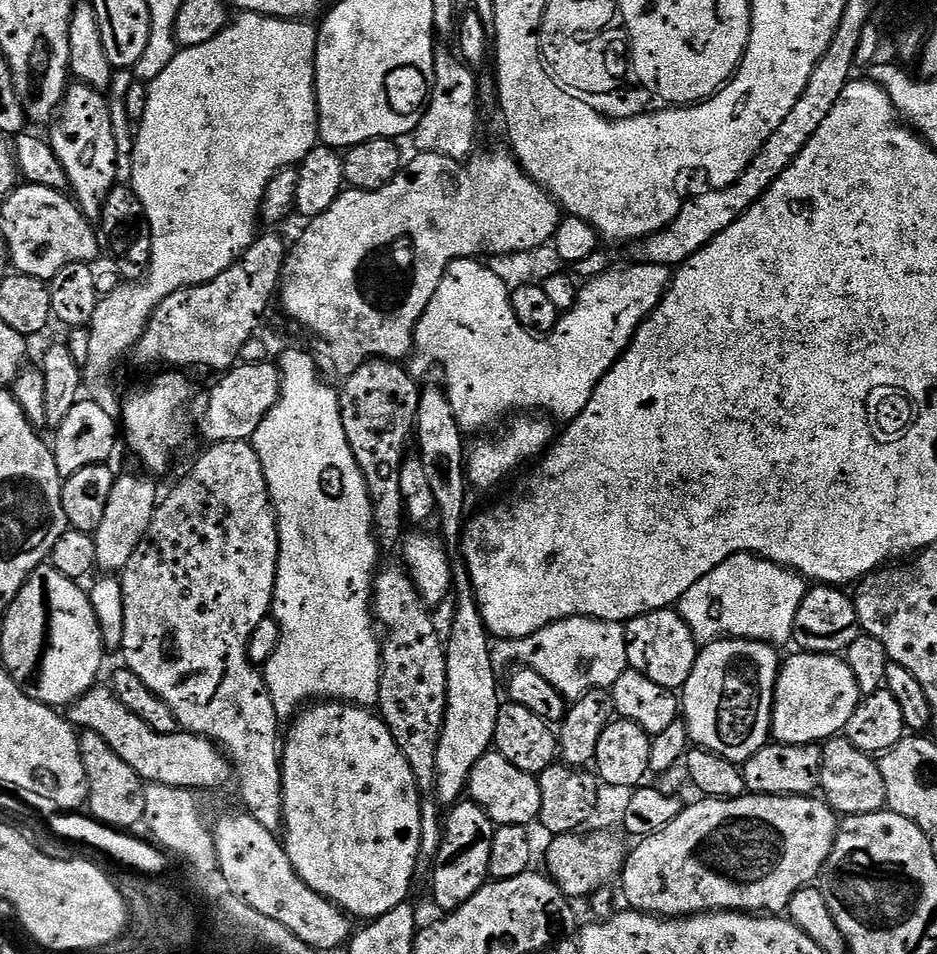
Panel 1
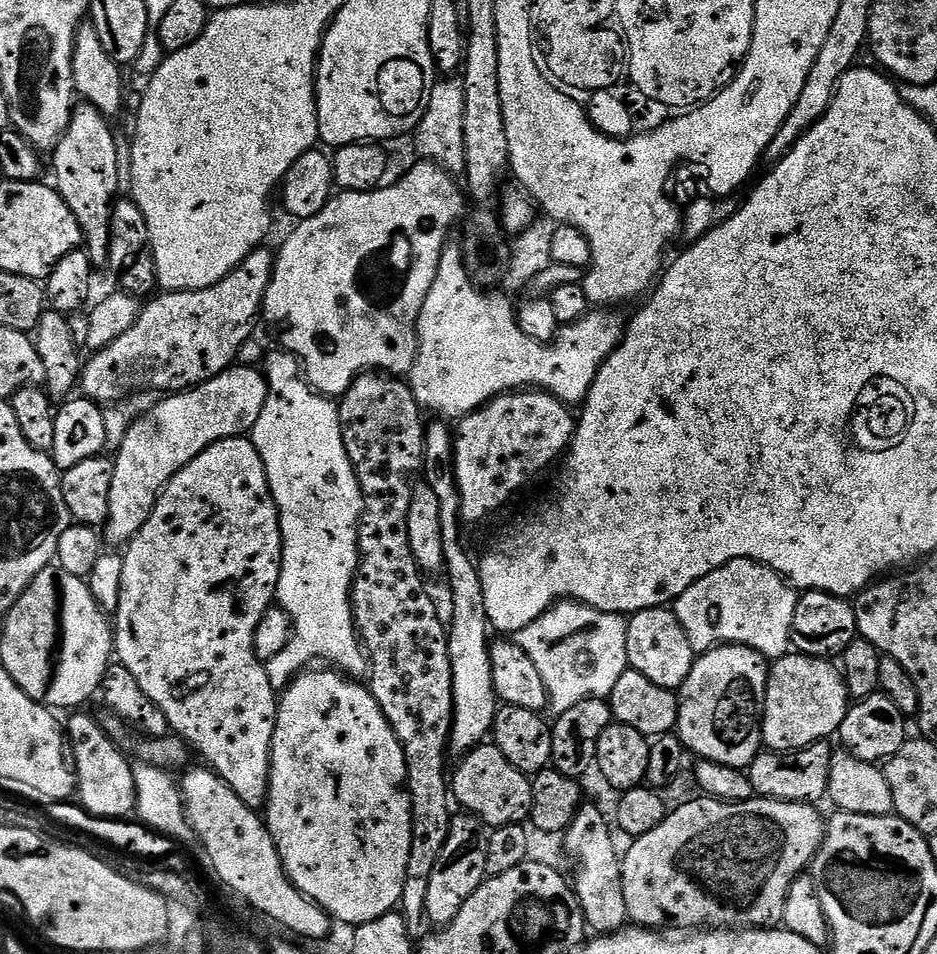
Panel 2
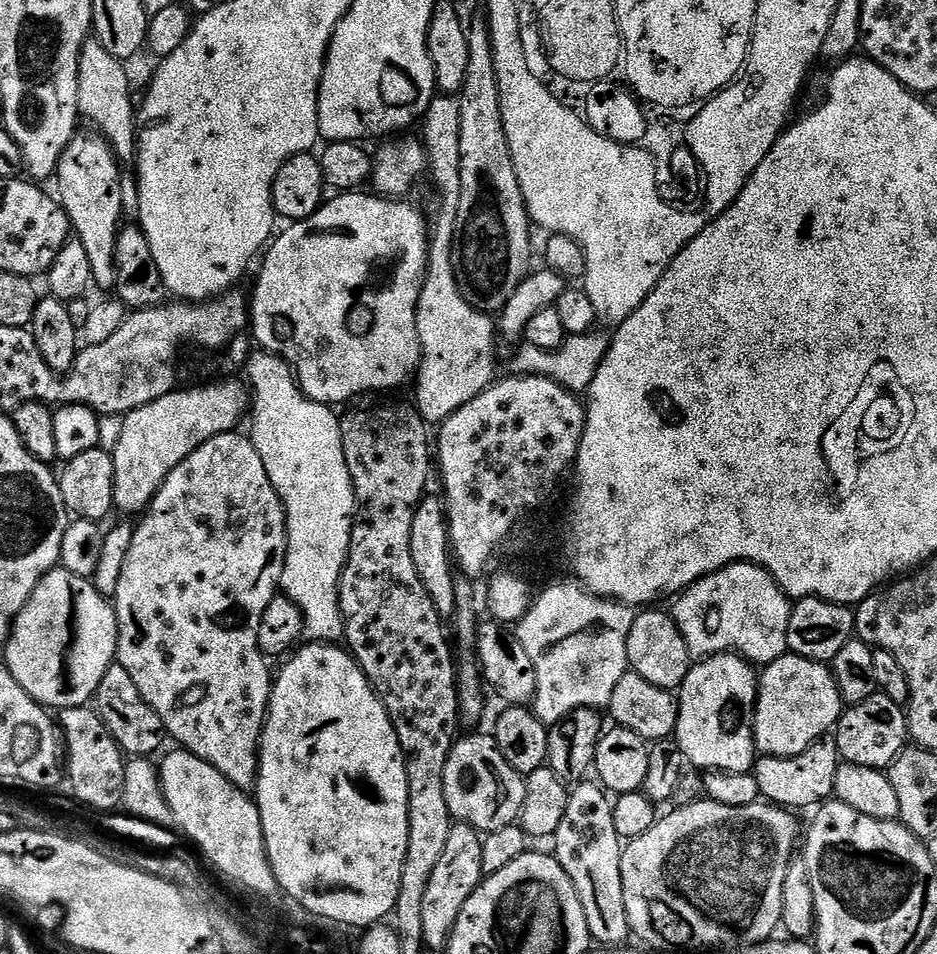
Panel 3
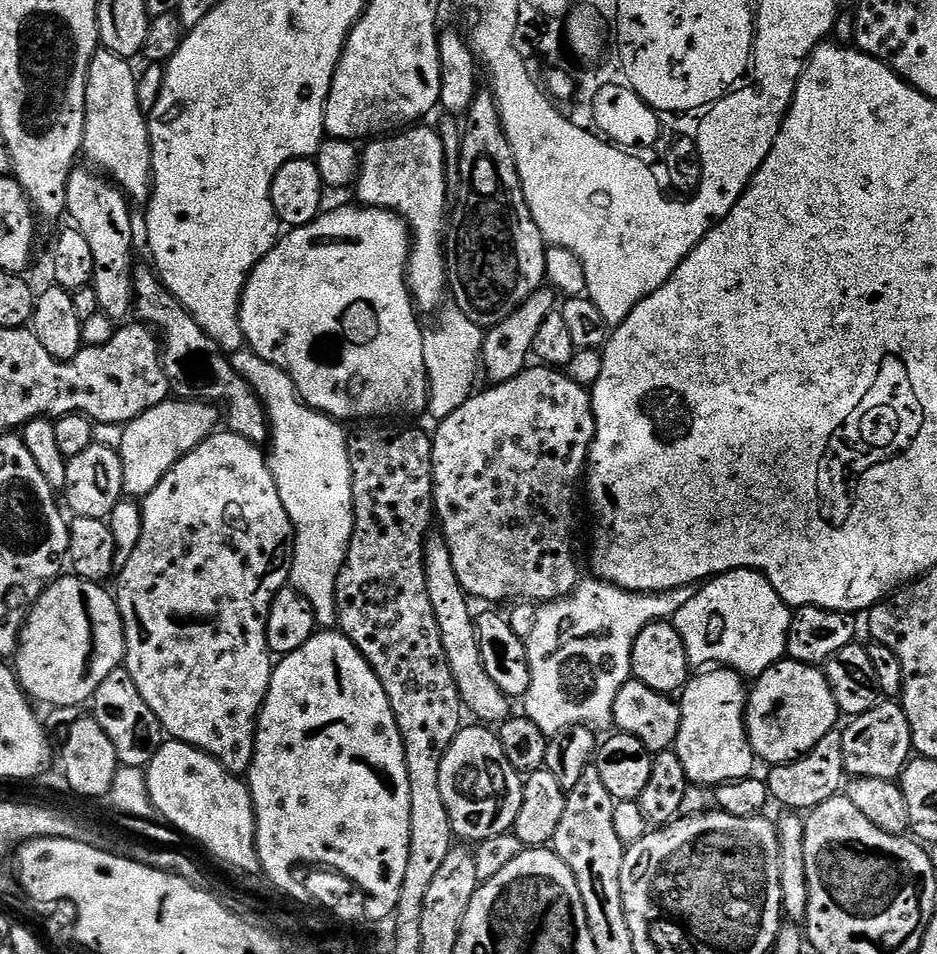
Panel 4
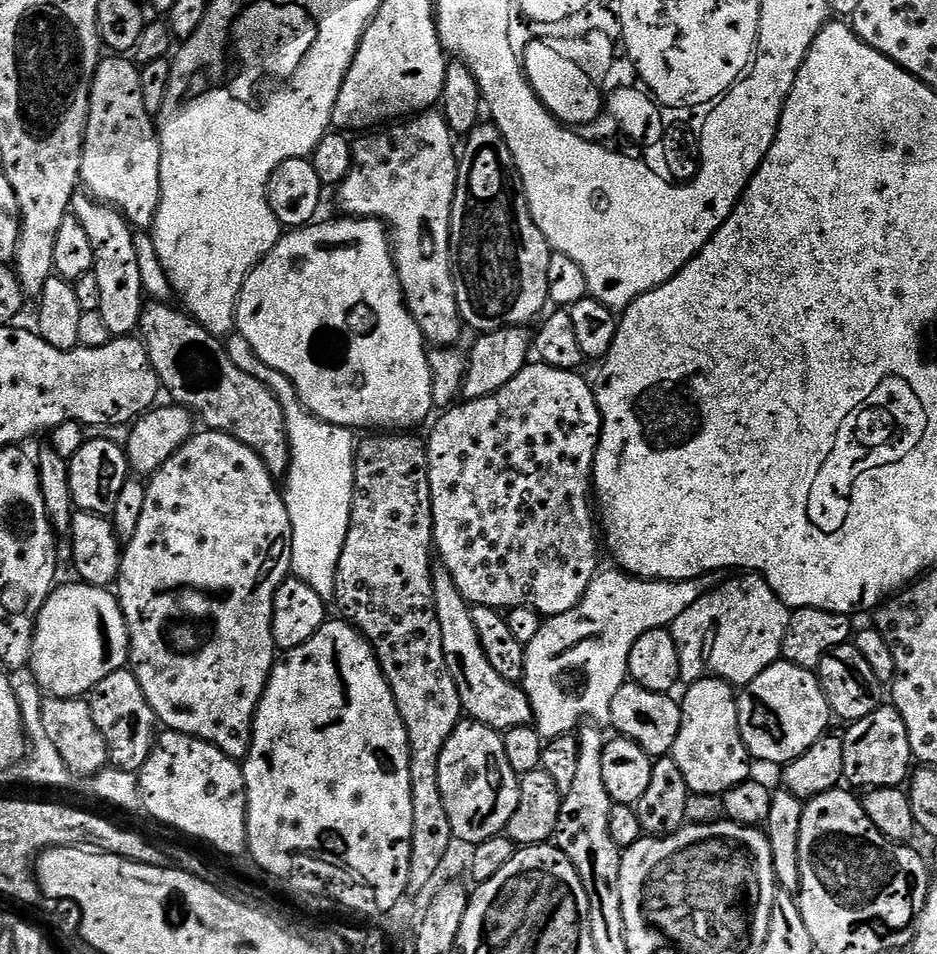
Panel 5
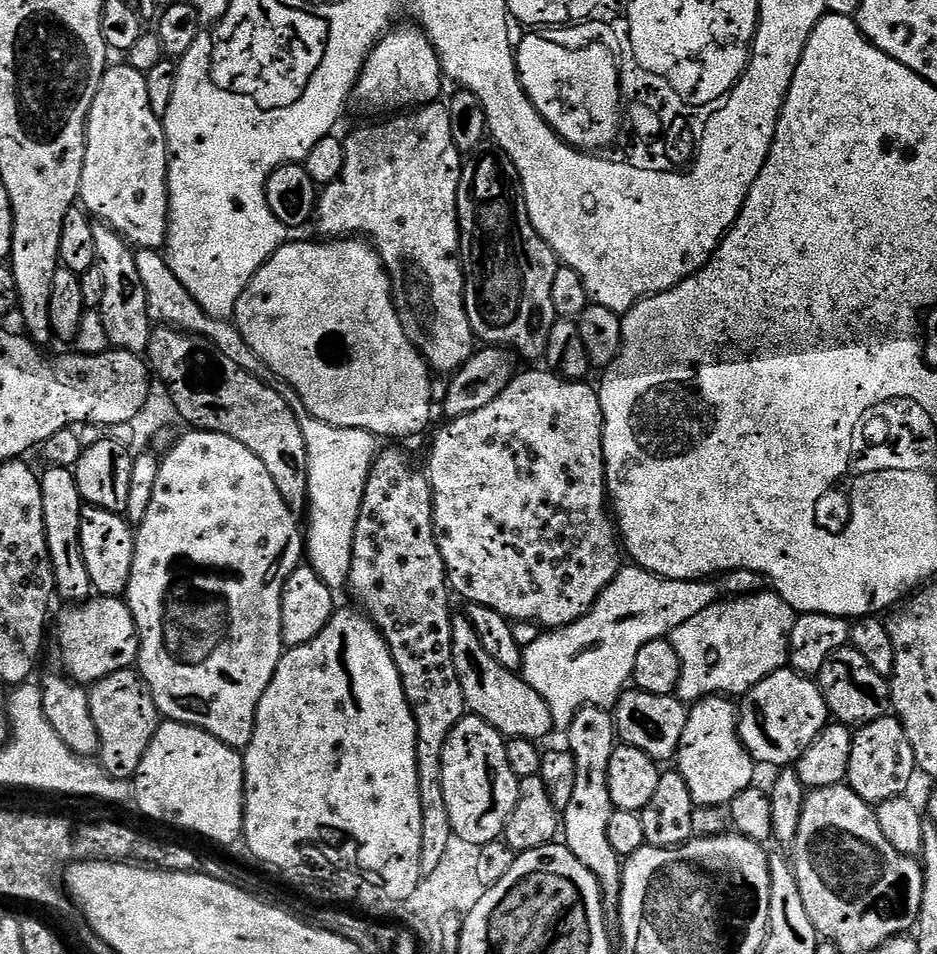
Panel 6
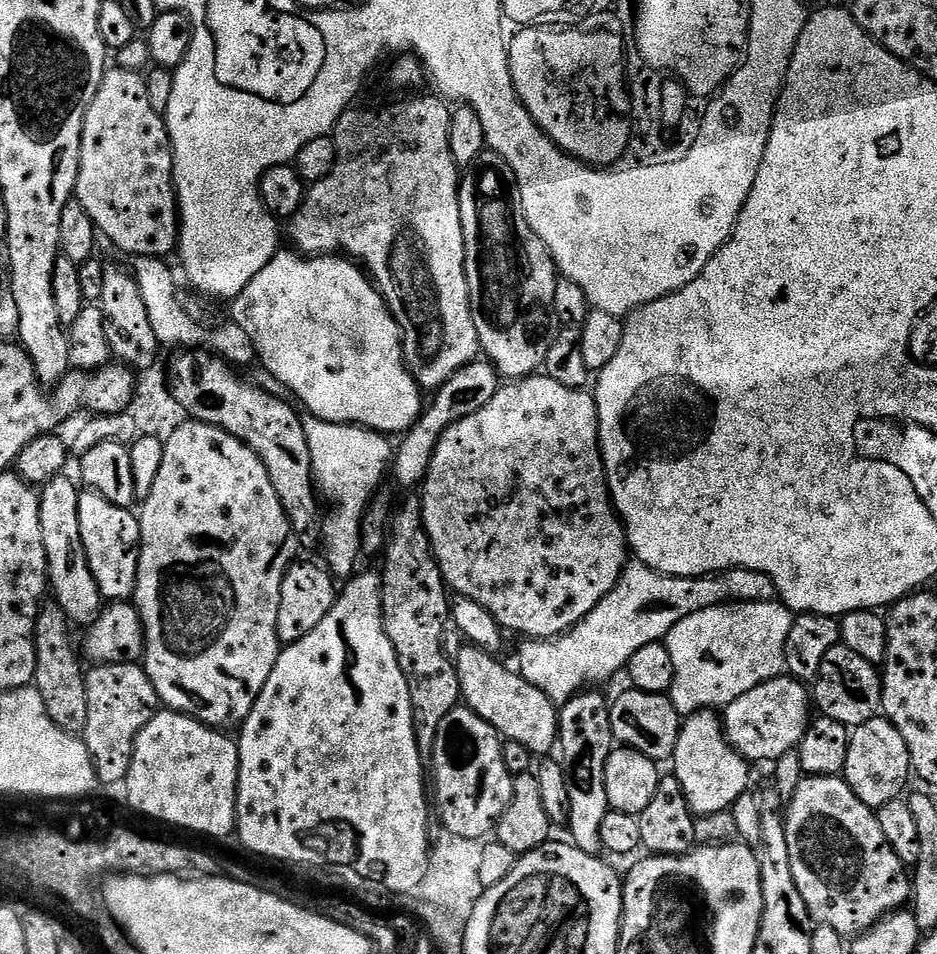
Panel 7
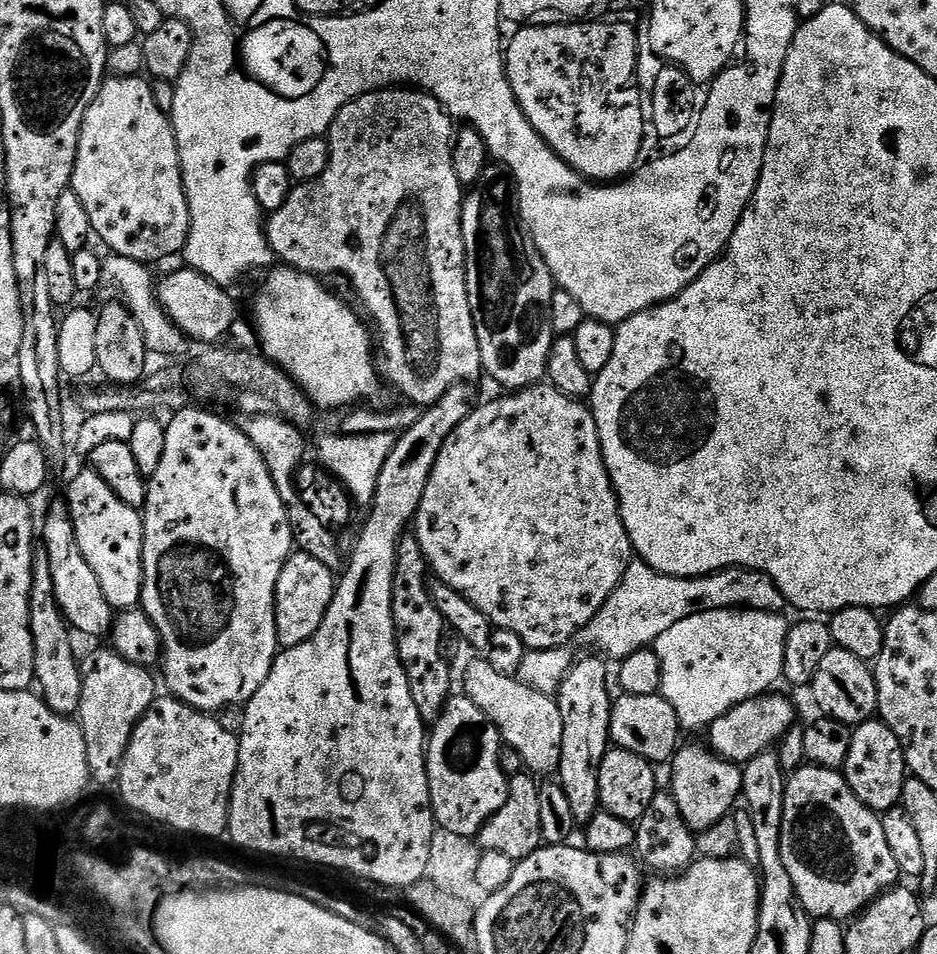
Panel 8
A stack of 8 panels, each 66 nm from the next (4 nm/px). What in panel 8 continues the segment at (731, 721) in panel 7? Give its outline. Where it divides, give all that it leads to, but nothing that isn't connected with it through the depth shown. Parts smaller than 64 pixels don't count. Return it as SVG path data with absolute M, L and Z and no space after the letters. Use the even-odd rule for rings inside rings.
M765 694L753 700L742 702L731 708L722 718L715 720L707 729L707 743L713 752L724 760L731 760L737 766L743 766L760 752L767 752L779 745L784 735L797 723L796 708L784 696Z

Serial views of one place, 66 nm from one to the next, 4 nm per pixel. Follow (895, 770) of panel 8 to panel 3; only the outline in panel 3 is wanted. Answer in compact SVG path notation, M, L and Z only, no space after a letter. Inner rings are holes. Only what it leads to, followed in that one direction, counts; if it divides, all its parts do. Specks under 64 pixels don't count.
M877 694L861 704L853 704L834 728L834 739L843 763L887 770L905 748L909 747L908 713L901 705Z

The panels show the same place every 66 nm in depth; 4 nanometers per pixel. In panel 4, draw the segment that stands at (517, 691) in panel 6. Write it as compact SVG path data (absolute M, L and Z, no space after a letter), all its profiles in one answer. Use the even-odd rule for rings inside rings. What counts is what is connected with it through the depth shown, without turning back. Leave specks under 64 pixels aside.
M432 534L424 542L424 569L426 570L426 594L430 594L430 606L434 606L434 618L438 618L438 630L442 634L442 650L446 650L446 662L450 662L450 674L454 674L454 682L460 691L460 699L463 707L468 708L477 716L477 721L488 726L499 726L509 719L513 711L513 701L486 674L486 666L482 666L482 654L480 653L480 639L476 636L476 622L474 611L468 603L470 597L465 592L462 582L458 582L458 573L454 570L454 562L450 558L450 546L446 546L443 535Z

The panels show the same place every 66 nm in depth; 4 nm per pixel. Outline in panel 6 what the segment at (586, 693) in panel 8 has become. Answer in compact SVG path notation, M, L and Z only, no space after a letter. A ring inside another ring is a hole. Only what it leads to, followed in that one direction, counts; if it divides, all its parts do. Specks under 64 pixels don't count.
M600 706L579 708L573 714L571 722L566 725L566 732L568 732L566 748L572 754L576 773L572 779L570 802L562 809L562 840L568 845L574 858L578 858L578 862L582 862L582 866L586 866L586 870L590 870L590 874L594 874L594 878L600 883L600 897L604 903L605 921L616 922L620 918L622 857L614 850L614 846L610 846L610 838L606 838L606 822L614 810L612 799L608 793L608 763L613 748L618 744L613 713Z

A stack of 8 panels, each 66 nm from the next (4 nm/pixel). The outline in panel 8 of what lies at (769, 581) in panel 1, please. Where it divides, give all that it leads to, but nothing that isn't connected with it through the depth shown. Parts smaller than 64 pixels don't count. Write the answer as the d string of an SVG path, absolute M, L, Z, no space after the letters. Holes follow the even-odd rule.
M749 608L710 610L682 618L682 622L674 622L674 626L666 630L666 634L657 638L654 650L658 654L658 662L662 662L659 695L664 696L670 706L674 706L674 714L678 714L681 729L707 729L734 706L765 695L769 690L775 689L772 687L776 683L781 683L790 627L790 620L786 617L779 612L759 612Z

